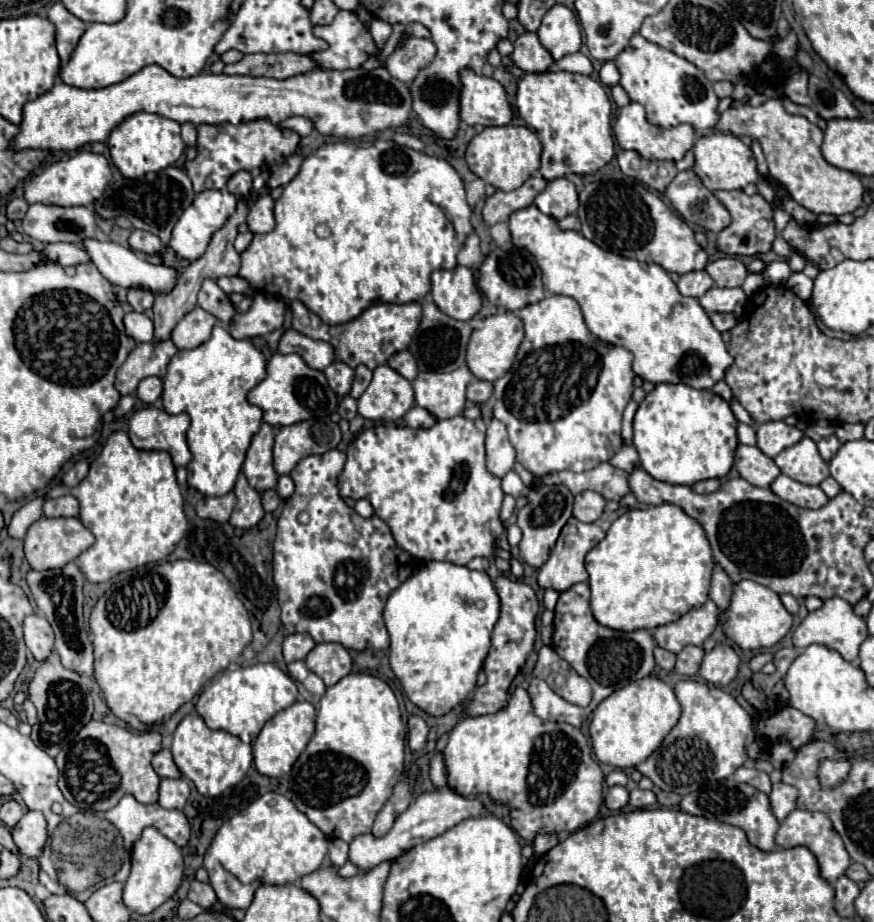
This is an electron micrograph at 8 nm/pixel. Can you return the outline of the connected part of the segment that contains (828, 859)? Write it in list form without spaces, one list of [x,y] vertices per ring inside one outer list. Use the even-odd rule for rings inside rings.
[[[792,810],[782,822],[780,822],[780,828],[776,832],[776,844],[780,848],[792,848],[792,846],[806,846],[814,852],[814,856],[818,858],[818,864],[820,864],[820,876],[824,880],[828,880],[830,884],[836,882],[844,872],[846,868],[850,866],[850,856],[844,848],[844,842],[840,838],[840,834],[834,830],[830,818],[822,812],[812,812],[812,810]]]

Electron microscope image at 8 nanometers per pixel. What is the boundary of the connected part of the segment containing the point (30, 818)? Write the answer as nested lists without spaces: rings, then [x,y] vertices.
[[[42,812],[24,814],[24,818],[12,828],[12,838],[24,856],[38,860],[42,856],[42,848],[48,838],[44,814]]]

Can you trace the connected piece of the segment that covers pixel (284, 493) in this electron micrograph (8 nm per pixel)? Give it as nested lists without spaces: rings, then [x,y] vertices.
[[[280,476],[280,478],[278,478],[276,492],[278,492],[280,498],[292,496],[292,492],[294,492],[294,482],[292,482],[292,478],[290,478],[290,476]]]

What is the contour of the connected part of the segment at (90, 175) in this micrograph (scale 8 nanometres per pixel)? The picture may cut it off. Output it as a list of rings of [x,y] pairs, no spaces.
[[[78,152],[76,156],[54,162],[46,166],[40,174],[32,176],[30,182],[26,184],[24,198],[28,204],[42,202],[42,204],[54,204],[54,206],[88,206],[102,196],[102,190],[106,188],[110,178],[112,178],[110,164],[102,154]]]

